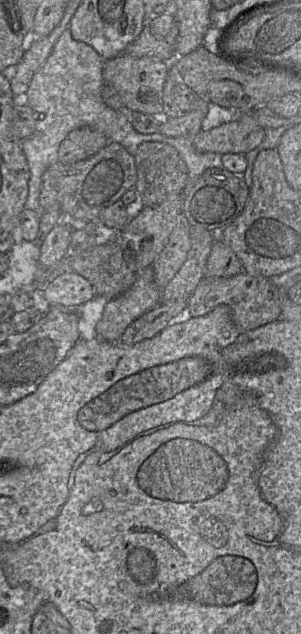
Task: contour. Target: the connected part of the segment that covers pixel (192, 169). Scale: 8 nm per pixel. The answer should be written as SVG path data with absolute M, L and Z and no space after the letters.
M67 28L60 35L42 67L33 76L23 97L23 102L33 110L36 119L34 132L22 140L22 150L30 173L25 209L41 211L39 197L42 175L46 169L59 162L58 150L61 142L72 130L82 126L100 131L109 141L121 144L133 156L143 142L163 142L171 145L187 166L188 180L198 178L206 169L218 163L220 155L197 151L193 145L193 137L169 137L160 131L141 134L132 126L129 113L106 105L102 99L105 85L104 62L90 45L75 40Z

